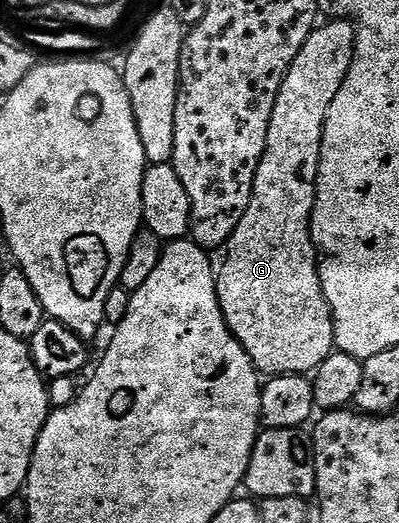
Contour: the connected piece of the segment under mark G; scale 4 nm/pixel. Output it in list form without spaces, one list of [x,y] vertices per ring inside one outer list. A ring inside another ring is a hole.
[[[334,17],[331,20],[331,23],[324,24],[325,22],[323,22],[321,25],[315,26],[314,31],[308,37],[308,41],[304,41],[300,53],[296,53],[296,57],[284,77],[282,88],[276,97],[276,105],[272,109],[272,121],[268,125],[266,148],[262,154],[260,165],[255,171],[254,188],[252,189],[250,204],[243,215],[243,219],[236,225],[235,231],[232,233],[230,239],[227,240],[224,246],[226,260],[223,261],[222,267],[220,263],[216,271],[218,300],[220,301],[220,309],[224,313],[224,321],[228,325],[231,333],[238,338],[238,344],[246,350],[248,357],[254,362],[254,370],[266,377],[273,377],[275,375],[309,376],[311,373],[317,371],[318,366],[336,350],[334,345],[334,318],[330,315],[330,306],[324,297],[324,289],[320,285],[318,261],[314,249],[314,242],[310,236],[310,218],[312,217],[314,198],[316,197],[316,189],[318,188],[318,166],[320,165],[320,153],[322,152],[324,121],[326,120],[326,114],[332,105],[332,101],[336,101],[336,93],[340,93],[340,85],[344,85],[344,77],[354,60],[356,27],[349,19]]]

